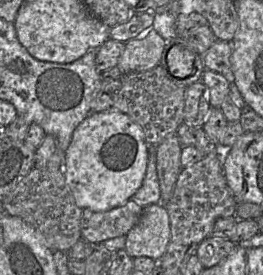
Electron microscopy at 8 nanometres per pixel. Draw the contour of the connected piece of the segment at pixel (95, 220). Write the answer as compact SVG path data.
M134 199L104 212L82 209L82 239L92 245L99 245L108 239L126 236L140 219L143 209Z

